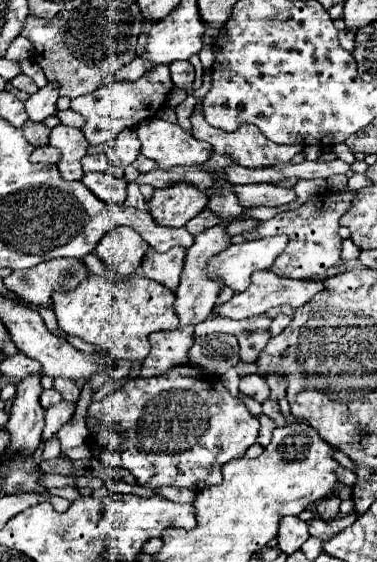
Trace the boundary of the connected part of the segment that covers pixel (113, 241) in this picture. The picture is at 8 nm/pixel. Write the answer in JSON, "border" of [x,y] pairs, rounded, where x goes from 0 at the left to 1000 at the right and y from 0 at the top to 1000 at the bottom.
{"border":[[[305,404],[284,411],[257,436],[257,454],[316,489],[353,486],[369,475],[385,447],[390,432],[347,404]]]}

